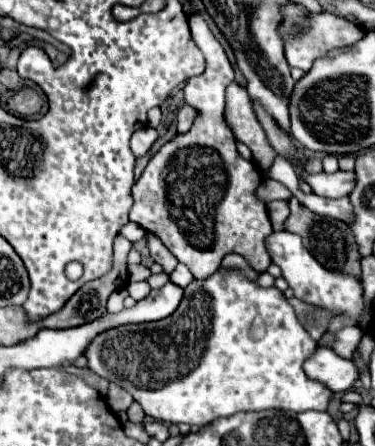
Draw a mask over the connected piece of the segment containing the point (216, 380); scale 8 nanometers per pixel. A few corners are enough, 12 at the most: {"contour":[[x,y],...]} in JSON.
{"contour":[[239,269],[95,337],[87,367],[167,423],[327,411],[317,343]]}

